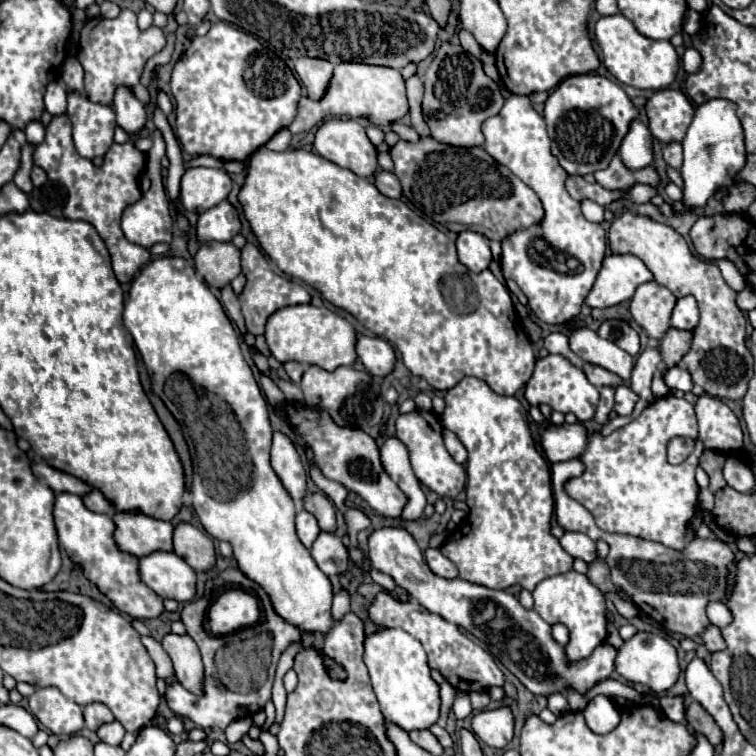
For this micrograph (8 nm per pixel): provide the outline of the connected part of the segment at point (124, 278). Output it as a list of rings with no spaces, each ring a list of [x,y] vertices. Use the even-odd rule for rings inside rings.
[[[61,115],[61,117],[51,119],[51,123],[45,131],[43,143],[37,145],[33,151],[33,163],[37,167],[41,167],[51,181],[61,183],[69,193],[67,205],[63,209],[63,217],[65,219],[81,219],[95,227],[95,231],[101,235],[101,239],[105,241],[105,245],[109,249],[115,277],[121,283],[129,283],[135,277],[135,273],[139,273],[139,269],[151,261],[151,253],[145,247],[129,243],[123,237],[123,231],[119,225],[123,209],[127,205],[139,201],[139,197],[141,197],[139,175],[145,171],[147,159],[145,159],[145,153],[137,151],[133,145],[133,141],[137,137],[139,135],[133,135],[125,145],[113,145],[105,153],[105,163],[101,167],[95,167],[89,159],[81,157],[75,151],[75,145],[71,139],[71,121],[67,115]]]

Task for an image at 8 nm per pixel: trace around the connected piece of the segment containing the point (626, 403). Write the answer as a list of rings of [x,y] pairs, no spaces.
[[[627,385],[617,387],[617,391],[615,391],[615,411],[617,411],[617,415],[631,415],[637,399],[639,397],[631,391],[631,387],[627,387]]]

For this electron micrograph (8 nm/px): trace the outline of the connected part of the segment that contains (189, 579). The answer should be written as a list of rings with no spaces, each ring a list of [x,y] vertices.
[[[151,553],[139,559],[139,573],[163,599],[189,603],[197,593],[197,573],[175,553]]]

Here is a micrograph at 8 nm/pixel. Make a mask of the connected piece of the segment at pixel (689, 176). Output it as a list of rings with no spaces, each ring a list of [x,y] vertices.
[[[711,99],[695,109],[693,123],[687,129],[683,139],[683,167],[681,177],[685,181],[683,187],[683,203],[675,203],[673,209],[683,213],[685,207],[705,207],[707,199],[713,197],[715,189],[729,185],[739,169],[745,165],[745,145],[743,145],[743,127],[737,117],[737,105],[727,99]]]

